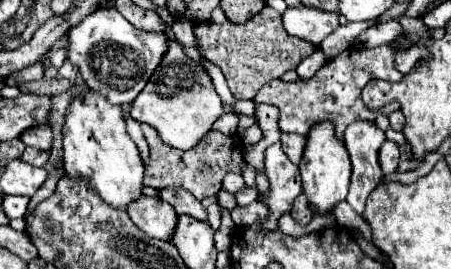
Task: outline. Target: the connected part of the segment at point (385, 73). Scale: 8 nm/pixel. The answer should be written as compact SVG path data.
M379 45L375 49L345 49L335 59L327 61L325 67L317 71L315 77L309 81L293 81L283 83L281 79L273 79L271 83L263 85L257 95L255 103L267 103L275 105L279 109L279 129L283 133L299 133L307 135L311 125L317 121L331 119L337 127L337 137L343 137L343 131L353 121L373 121L373 113L361 99L361 91L371 79L383 79L383 81L401 81L401 73L395 69L395 53L389 45Z

